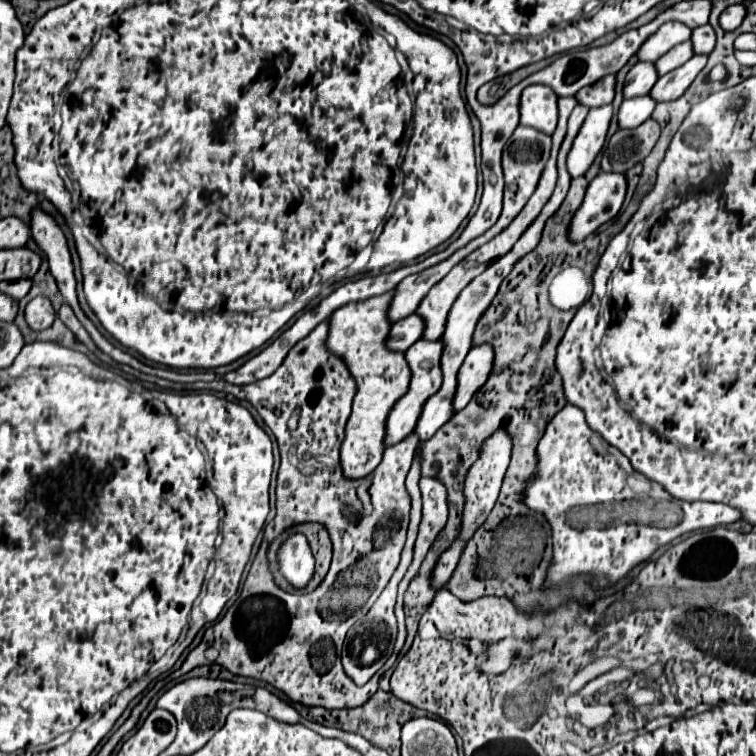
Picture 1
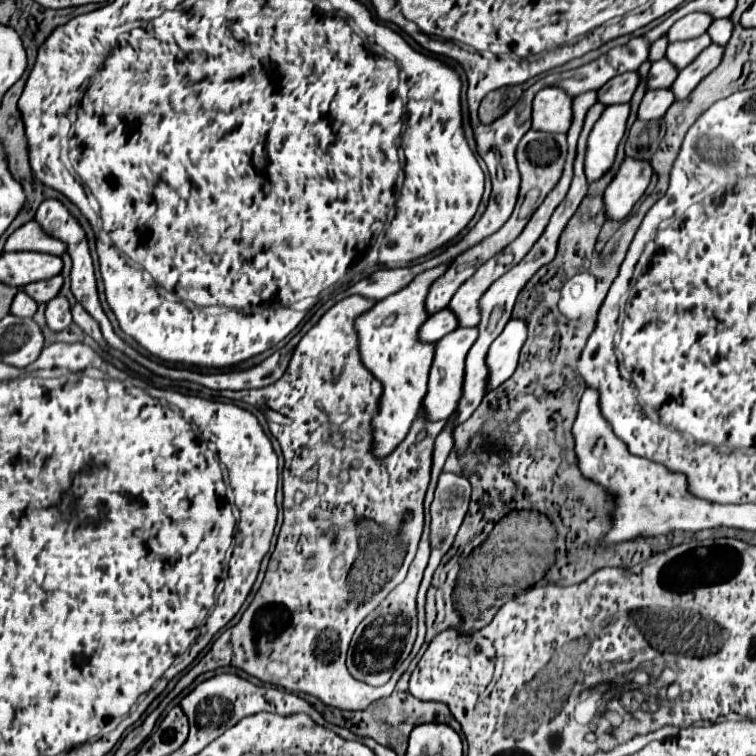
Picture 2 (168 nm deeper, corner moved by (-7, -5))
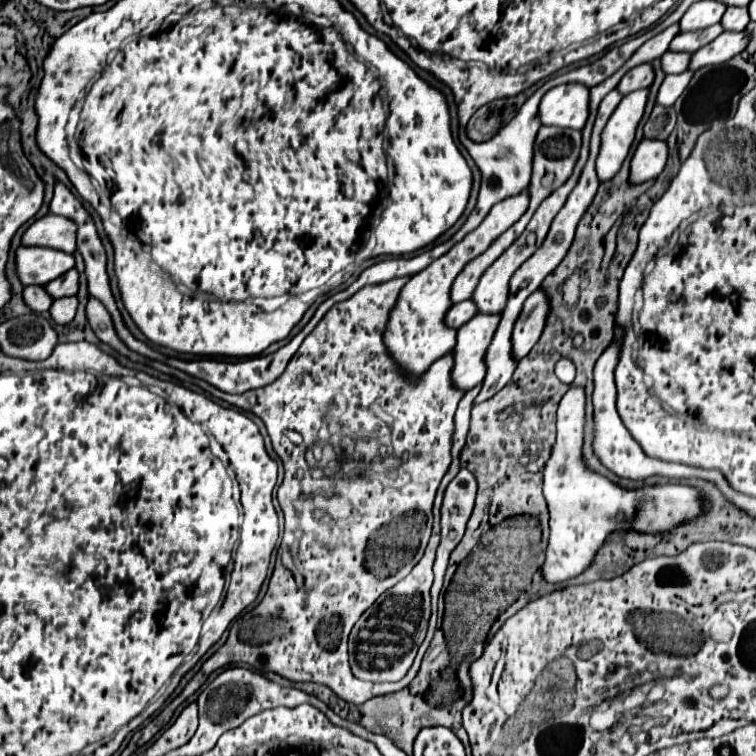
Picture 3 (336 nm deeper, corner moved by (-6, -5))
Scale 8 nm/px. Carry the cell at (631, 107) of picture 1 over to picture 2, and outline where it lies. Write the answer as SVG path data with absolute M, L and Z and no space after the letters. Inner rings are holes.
M670 87L666 89L648 89L642 105L638 109L638 119L660 119L668 107L674 103L674 93L670 93Z

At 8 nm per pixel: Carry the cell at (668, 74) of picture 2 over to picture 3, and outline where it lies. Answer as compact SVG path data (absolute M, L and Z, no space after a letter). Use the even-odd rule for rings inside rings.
M667 51L663 53L661 57L661 69L665 75L677 75L677 73L683 73L689 65L689 57L687 53L673 53L673 51Z

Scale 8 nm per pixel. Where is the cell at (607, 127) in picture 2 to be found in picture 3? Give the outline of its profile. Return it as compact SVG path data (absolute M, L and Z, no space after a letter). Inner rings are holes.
M641 89L625 95L617 105L617 109L613 111L613 115L609 117L601 133L601 147L595 161L597 177L601 181L611 179L619 171L623 159L627 157L635 137L635 127L645 111L647 93L649 93L647 89Z

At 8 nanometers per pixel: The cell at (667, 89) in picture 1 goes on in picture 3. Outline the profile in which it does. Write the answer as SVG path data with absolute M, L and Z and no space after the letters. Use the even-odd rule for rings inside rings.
M723 31L715 41L711 41L709 45L701 47L699 51L695 51L691 55L689 71L697 71L705 65L719 65L719 63L729 61L733 55L737 55L745 49L747 41L749 41L747 31L741 31L741 33Z

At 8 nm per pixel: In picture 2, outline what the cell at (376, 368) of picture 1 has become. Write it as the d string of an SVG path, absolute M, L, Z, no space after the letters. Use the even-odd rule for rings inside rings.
M450 263L438 265L426 273L420 273L414 277L410 285L406 285L402 291L382 299L378 305L374 305L370 311L360 315L356 319L356 331L360 339L360 353L364 365L382 381L384 393L380 397L380 409L374 419L374 449L372 453L376 457L390 455L396 445L406 437L414 417L418 415L422 397L428 389L428 371L434 359L436 343L422 343L418 339L418 329L424 325L428 313L426 313L426 293Z

